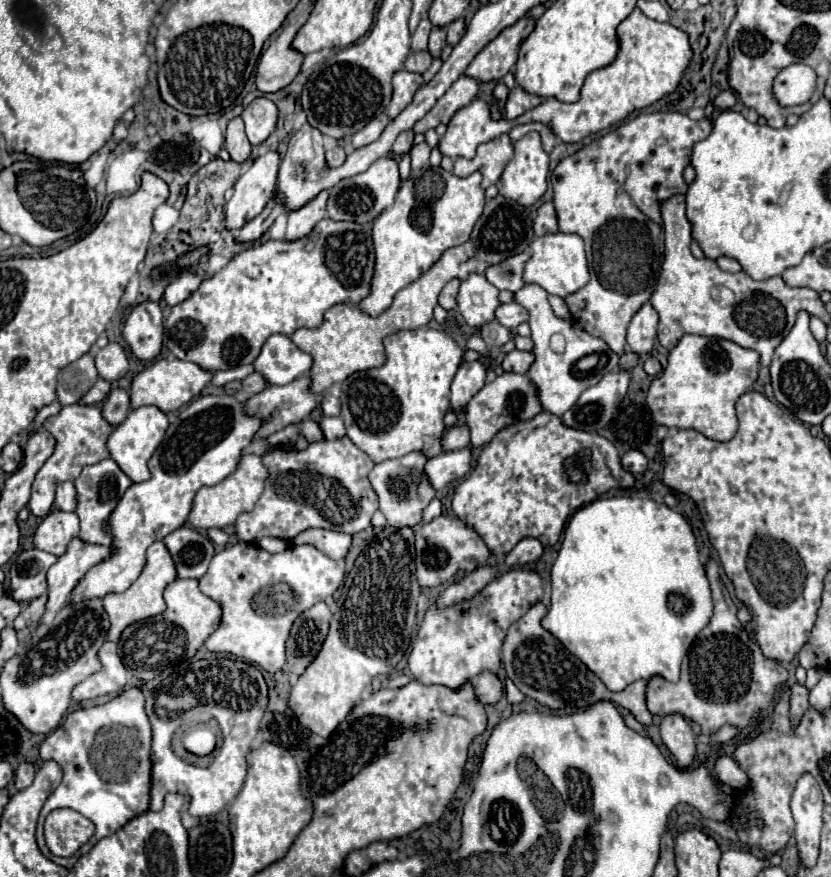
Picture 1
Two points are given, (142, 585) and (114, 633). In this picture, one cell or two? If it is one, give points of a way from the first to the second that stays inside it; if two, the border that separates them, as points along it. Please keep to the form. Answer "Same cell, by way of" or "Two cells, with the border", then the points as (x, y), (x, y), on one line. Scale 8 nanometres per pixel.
Same cell, by way of (128, 605)

